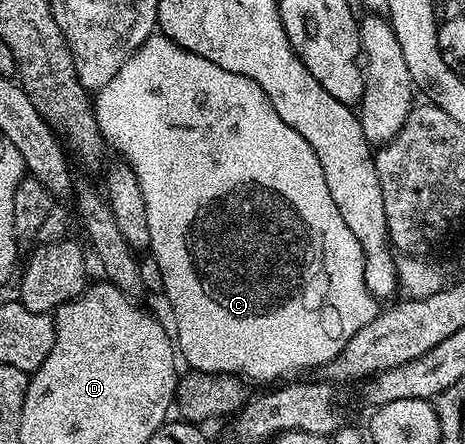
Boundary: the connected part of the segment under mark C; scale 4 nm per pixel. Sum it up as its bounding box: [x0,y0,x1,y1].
[92,35,378,382]

